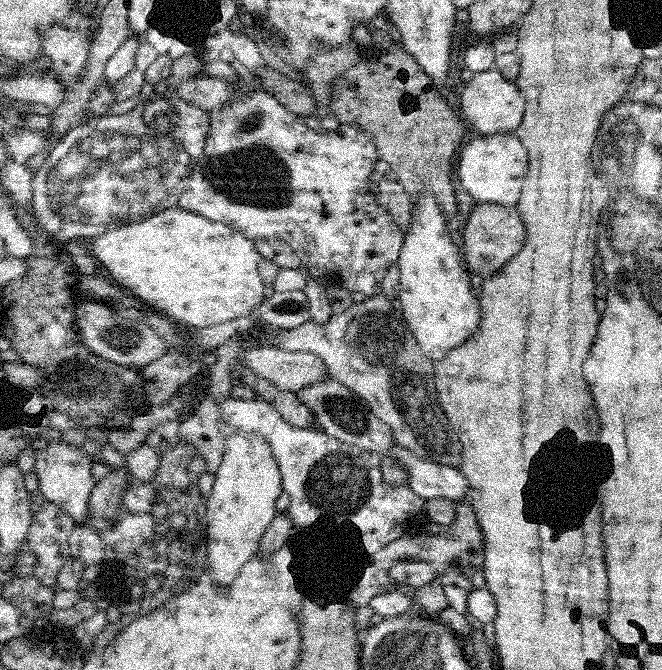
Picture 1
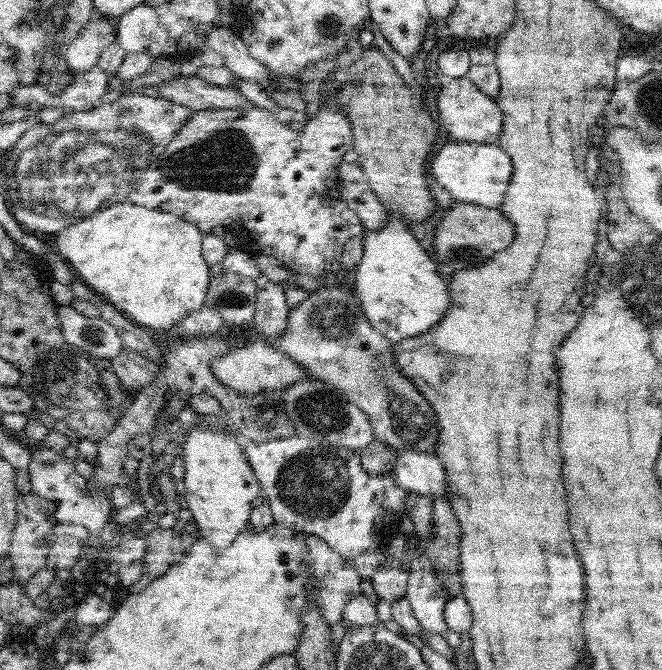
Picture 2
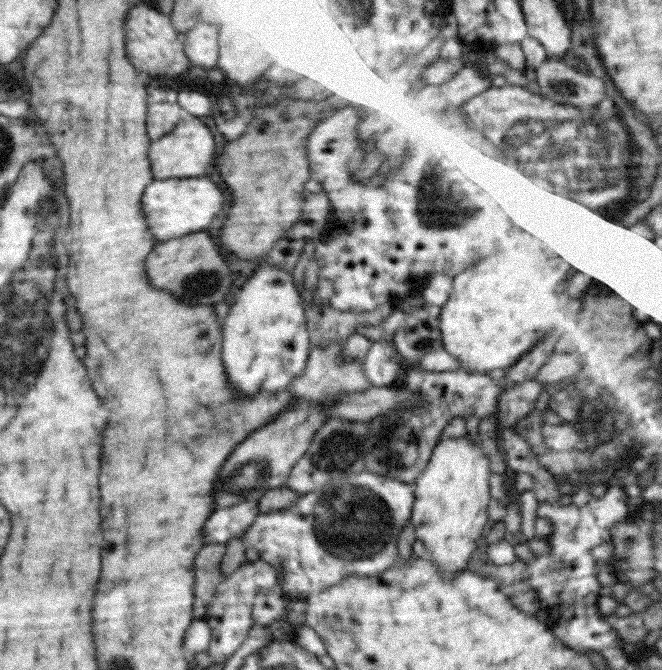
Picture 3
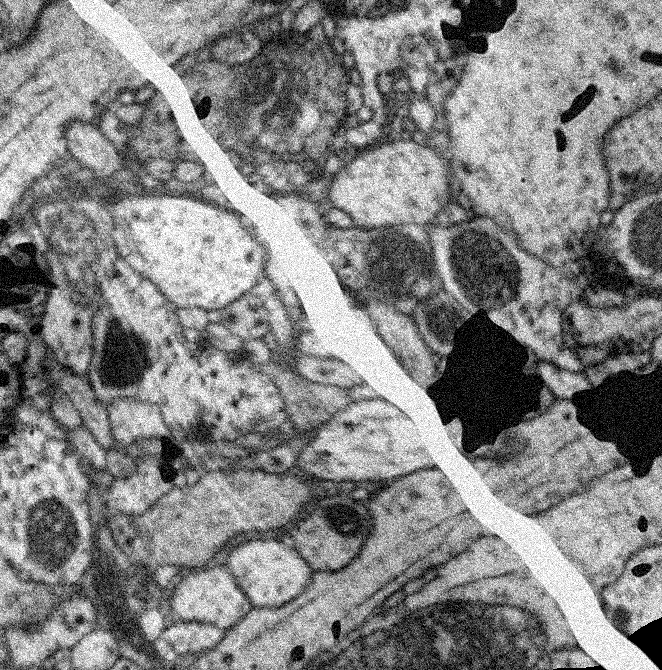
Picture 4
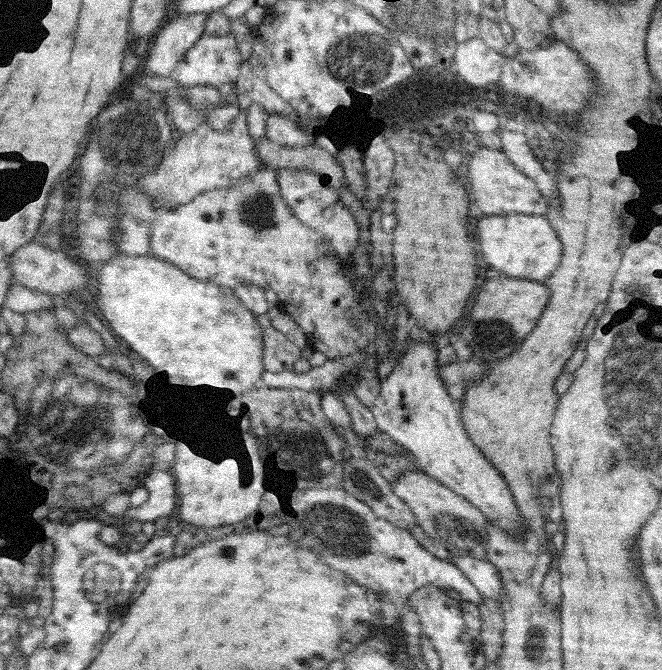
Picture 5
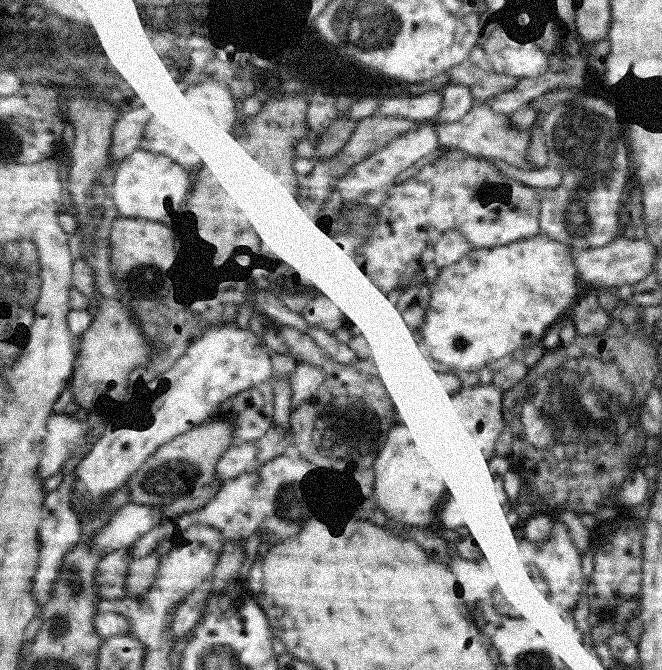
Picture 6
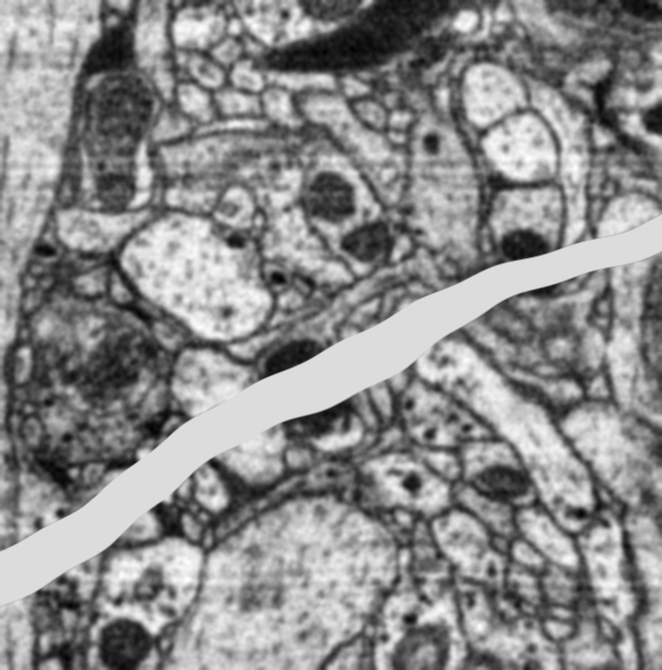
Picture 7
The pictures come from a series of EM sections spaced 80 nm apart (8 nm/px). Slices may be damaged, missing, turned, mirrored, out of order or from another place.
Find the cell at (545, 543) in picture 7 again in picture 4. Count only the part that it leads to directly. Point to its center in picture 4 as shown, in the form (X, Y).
(563, 384)

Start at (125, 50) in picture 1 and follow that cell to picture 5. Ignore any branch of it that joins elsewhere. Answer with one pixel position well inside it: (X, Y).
(173, 40)

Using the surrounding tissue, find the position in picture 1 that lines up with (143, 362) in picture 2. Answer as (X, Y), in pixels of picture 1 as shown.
(186, 358)

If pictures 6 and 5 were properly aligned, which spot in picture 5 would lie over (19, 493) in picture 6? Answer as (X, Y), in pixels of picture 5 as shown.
(587, 561)

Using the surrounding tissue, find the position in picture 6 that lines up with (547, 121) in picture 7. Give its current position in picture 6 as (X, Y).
(120, 155)

